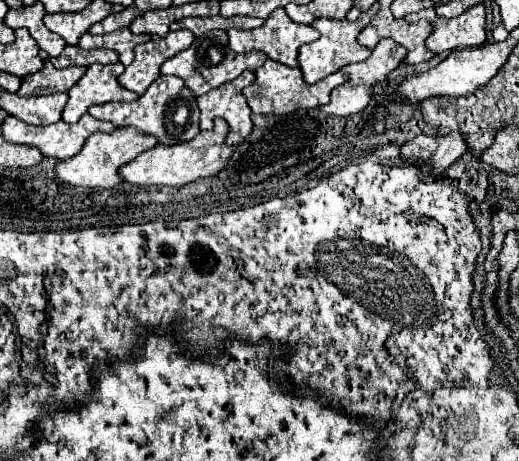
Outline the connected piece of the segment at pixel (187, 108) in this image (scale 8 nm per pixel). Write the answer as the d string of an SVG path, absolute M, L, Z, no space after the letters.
M160 75L148 89L146 93L132 101L132 103L104 103L104 105L92 105L88 113L96 119L110 121L116 127L136 127L140 133L152 135L158 139L160 145L176 145L182 141L190 141L198 135L198 105L194 95L184 87L182 79L170 77L170 75Z

